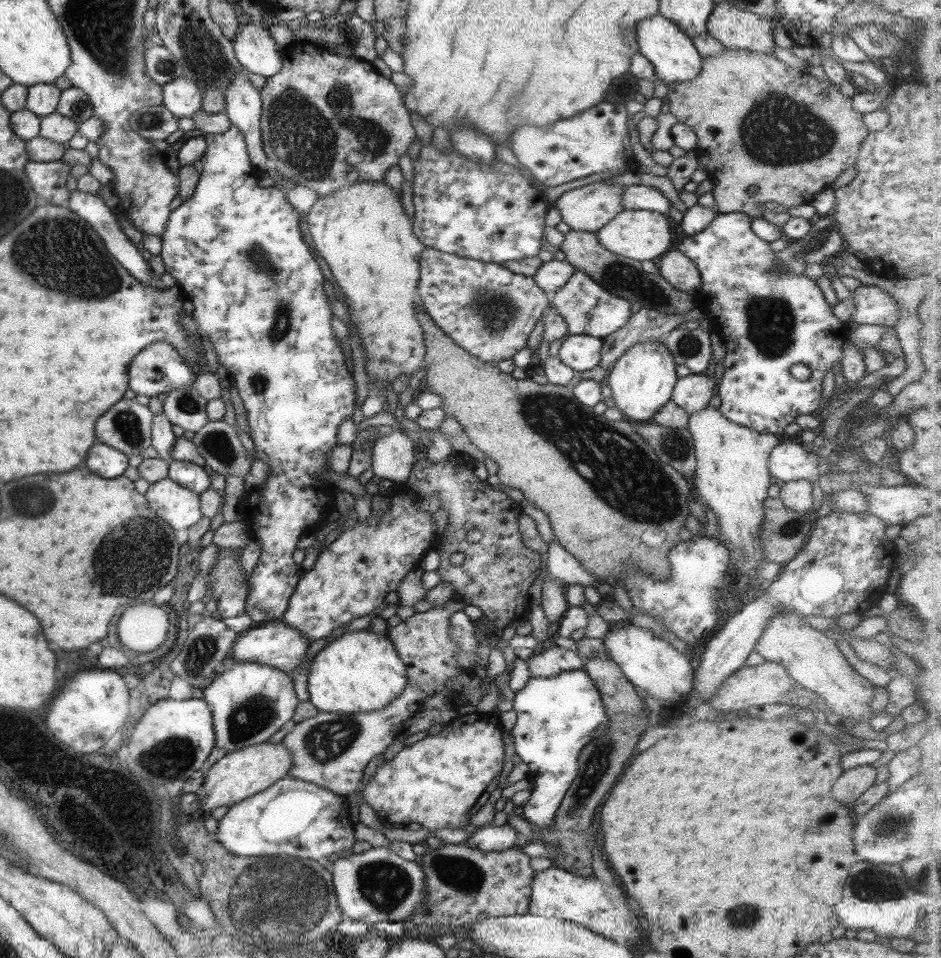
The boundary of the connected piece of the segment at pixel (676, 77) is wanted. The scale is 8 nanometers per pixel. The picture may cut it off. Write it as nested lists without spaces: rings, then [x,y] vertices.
[[[656,14],[652,18],[644,18],[638,22],[636,30],[639,52],[654,65],[656,78],[664,84],[686,82],[696,78],[702,70],[702,56],[694,46],[693,40],[672,20]]]

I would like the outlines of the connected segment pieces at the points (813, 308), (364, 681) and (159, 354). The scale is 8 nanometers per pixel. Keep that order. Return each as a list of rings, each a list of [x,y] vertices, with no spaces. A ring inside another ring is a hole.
[[[737,212],[737,213],[717,213],[716,218],[700,231],[698,234],[692,236],[686,236],[678,246],[678,250],[683,252],[687,256],[695,258],[697,263],[698,271],[700,271],[700,277],[702,277],[702,286],[700,286],[699,294],[705,296],[710,300],[712,308],[711,319],[715,324],[716,329],[724,339],[727,352],[726,357],[723,359],[725,372],[721,381],[718,382],[717,396],[722,399],[722,404],[718,410],[728,418],[729,421],[740,424],[740,426],[746,426],[746,428],[752,428],[764,434],[784,434],[784,428],[792,422],[796,422],[798,416],[802,414],[815,414],[818,413],[825,405],[822,399],[822,382],[827,371],[832,369],[834,363],[841,363],[841,357],[843,356],[843,349],[845,345],[850,341],[850,333],[848,323],[840,322],[839,318],[832,313],[833,307],[826,302],[826,298],[822,289],[814,282],[810,280],[808,276],[800,274],[796,276],[790,274],[787,269],[782,270],[782,265],[778,265],[776,262],[776,252],[770,248],[769,242],[764,242],[761,238],[758,238],[751,227],[752,218],[748,215]],[[802,363],[812,371],[811,376],[807,380],[798,380],[792,374],[790,374],[790,367],[792,365]]]
[[[368,628],[351,634],[344,633],[328,643],[314,657],[308,671],[309,701],[318,711],[327,713],[356,714],[382,709],[392,702],[392,699],[400,697],[407,684],[406,665],[396,653],[394,643],[387,635],[378,635],[376,631],[370,631]]]
[[[158,341],[146,346],[140,354],[136,355],[130,363],[128,378],[130,378],[129,389],[140,396],[157,397],[158,394],[166,394],[174,390],[180,390],[195,383],[198,374],[192,371],[190,363],[177,352],[172,344],[166,341]]]

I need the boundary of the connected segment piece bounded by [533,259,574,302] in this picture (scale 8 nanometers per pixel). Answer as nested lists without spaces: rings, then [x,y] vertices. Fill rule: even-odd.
[[[552,259],[548,262],[542,262],[542,266],[536,270],[534,280],[540,287],[549,302],[552,302],[556,291],[560,290],[570,277],[574,274],[574,267],[568,262]]]

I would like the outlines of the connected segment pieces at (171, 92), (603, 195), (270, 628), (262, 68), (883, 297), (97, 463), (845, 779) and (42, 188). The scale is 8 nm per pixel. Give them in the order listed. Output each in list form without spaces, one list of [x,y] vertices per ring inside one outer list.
[[[180,76],[162,86],[162,104],[180,118],[190,118],[194,112],[201,110],[203,90],[186,76]]]
[[[597,181],[564,192],[554,203],[571,230],[596,233],[624,210],[624,186]]]
[[[282,620],[270,621],[265,626],[250,628],[240,634],[240,639],[232,645],[229,660],[222,669],[228,669],[228,664],[236,664],[236,662],[258,662],[258,664],[268,664],[282,672],[291,673],[300,667],[311,645],[310,640],[304,638],[300,630],[294,630]]]
[[[257,22],[240,23],[240,30],[232,44],[236,59],[246,70],[266,78],[280,72],[283,65],[282,52],[277,49],[268,28]]]
[[[872,284],[860,285],[853,293],[856,312],[852,314],[851,321],[860,326],[872,324],[873,326],[895,327],[899,322],[898,303],[892,295]]]
[[[94,444],[88,452],[88,468],[98,476],[111,479],[118,478],[128,468],[128,457],[123,452],[105,444]]]
[[[872,765],[844,770],[834,783],[832,793],[844,805],[854,805],[857,798],[866,792],[876,780],[876,769]]]
[[[62,160],[54,162],[31,162],[26,166],[27,177],[31,179],[41,202],[54,206],[66,205],[71,190],[66,187],[70,166]]]

